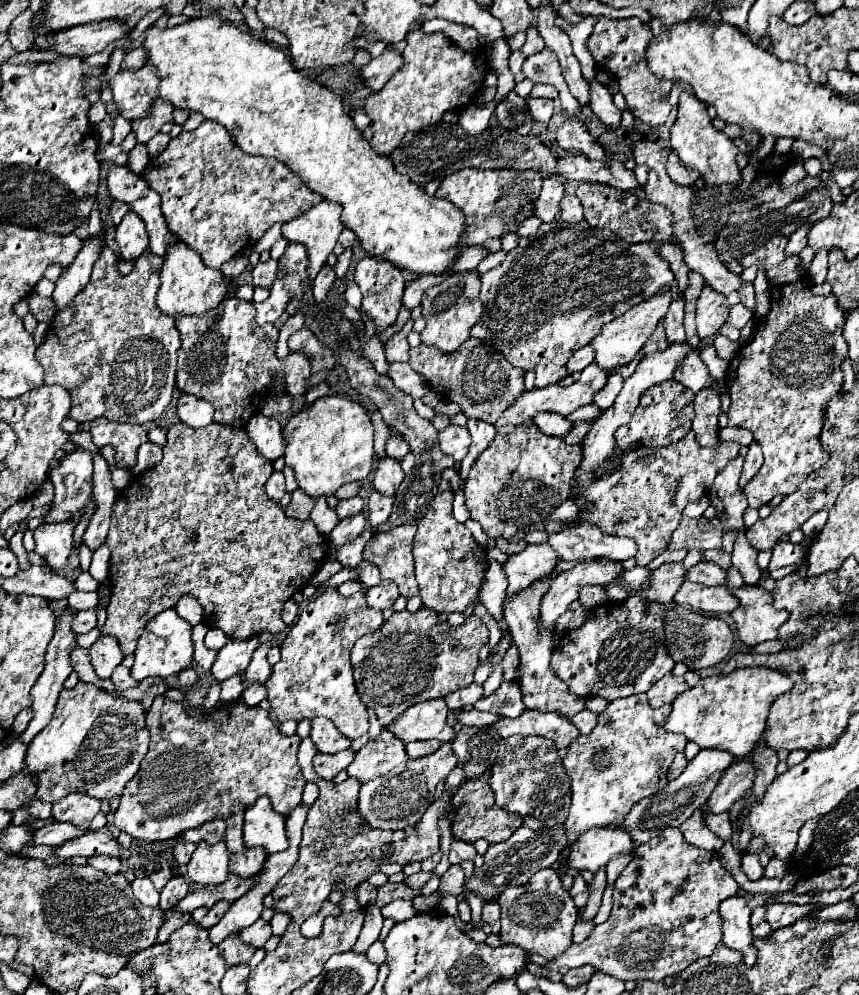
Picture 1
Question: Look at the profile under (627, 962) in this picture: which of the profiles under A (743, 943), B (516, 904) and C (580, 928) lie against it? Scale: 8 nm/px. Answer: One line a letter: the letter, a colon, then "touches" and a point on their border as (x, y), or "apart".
A: touches (720, 916)
B: touches (562, 952)
C: touches (586, 938)

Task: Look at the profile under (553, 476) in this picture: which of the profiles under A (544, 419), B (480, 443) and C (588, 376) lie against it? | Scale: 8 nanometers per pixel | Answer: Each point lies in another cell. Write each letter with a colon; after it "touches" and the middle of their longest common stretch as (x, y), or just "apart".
A: touches (545, 433)
B: touches (478, 455)
C: touches (515, 425)

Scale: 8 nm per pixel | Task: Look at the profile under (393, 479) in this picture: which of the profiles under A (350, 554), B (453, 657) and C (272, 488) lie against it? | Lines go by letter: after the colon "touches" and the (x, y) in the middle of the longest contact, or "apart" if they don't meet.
A: apart
B: apart
C: apart

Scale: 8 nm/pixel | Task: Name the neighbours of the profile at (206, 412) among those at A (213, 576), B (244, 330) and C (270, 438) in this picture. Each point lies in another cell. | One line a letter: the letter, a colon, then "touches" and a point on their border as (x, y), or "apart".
A: touches (194, 427)
B: touches (202, 399)
C: apart

